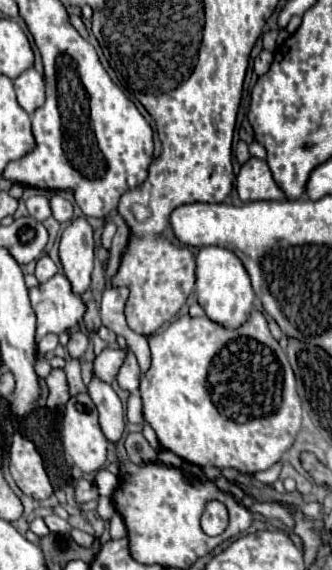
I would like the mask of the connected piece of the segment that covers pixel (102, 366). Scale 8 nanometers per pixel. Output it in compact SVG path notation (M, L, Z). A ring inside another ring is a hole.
M106 348L106 350L102 350L102 354L98 354L94 360L94 374L102 376L102 380L112 384L122 362L126 360L126 356L128 356L128 348Z

